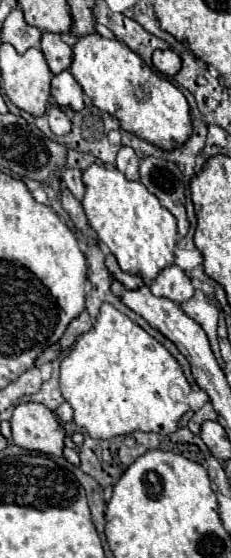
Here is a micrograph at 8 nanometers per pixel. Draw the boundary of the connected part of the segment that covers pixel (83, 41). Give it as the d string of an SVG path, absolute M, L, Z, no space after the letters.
M98 33L78 37L72 47L70 71L90 101L100 111L114 115L126 131L134 131L134 135L160 149L180 147L188 139L192 131L190 107L182 91L166 77L154 73L144 59L120 39L106 39Z

